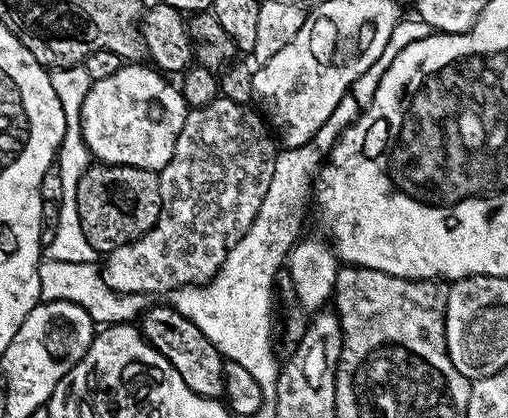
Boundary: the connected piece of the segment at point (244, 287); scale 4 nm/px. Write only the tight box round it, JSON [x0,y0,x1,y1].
[172,19,433,402]

